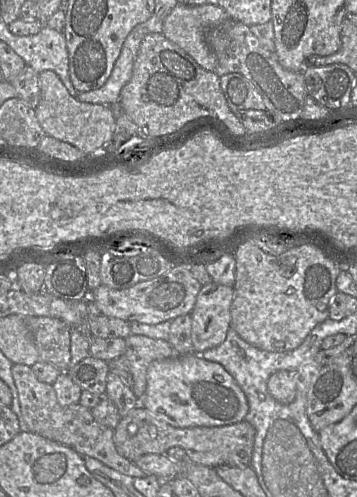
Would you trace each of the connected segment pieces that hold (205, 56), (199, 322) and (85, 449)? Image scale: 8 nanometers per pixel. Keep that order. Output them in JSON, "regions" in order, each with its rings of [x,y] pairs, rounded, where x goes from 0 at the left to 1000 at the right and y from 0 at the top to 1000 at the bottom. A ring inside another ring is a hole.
{"regions":[[[[496,6],[462,36],[454,66],[569,139],[602,143],[608,115],[574,82],[574,64],[641,38],[636,24],[611,8],[529,12]]],[[[602,567],[566,573],[535,626],[535,680],[546,710],[599,700],[633,682],[647,658],[655,575]]],[[[36,732],[34,757],[50,787],[59,831],[78,857],[78,869],[202,901],[227,918],[266,922],[347,956],[373,962],[417,956],[331,911],[317,885],[319,863],[277,853],[263,843],[255,823],[230,817],[224,811],[193,817],[168,815],[146,773],[112,767],[84,736]]]]}

